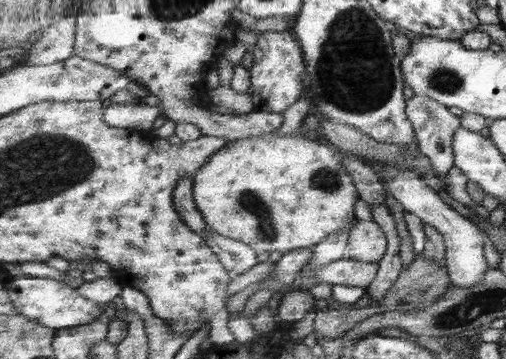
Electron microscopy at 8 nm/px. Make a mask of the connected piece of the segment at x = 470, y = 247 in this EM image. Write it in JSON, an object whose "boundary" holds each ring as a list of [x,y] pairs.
{"boundary":[[[383,164],[382,171],[384,179],[387,181],[388,193],[401,203],[407,212],[414,213],[425,223],[433,225],[443,237],[447,245],[448,275],[453,284],[459,287],[471,287],[481,283],[485,273],[489,272],[489,263],[485,259],[485,243],[483,243],[483,233],[475,221],[466,218],[463,214],[457,213],[455,209],[442,199],[440,193],[431,188],[419,173],[402,167],[401,165]]]}

